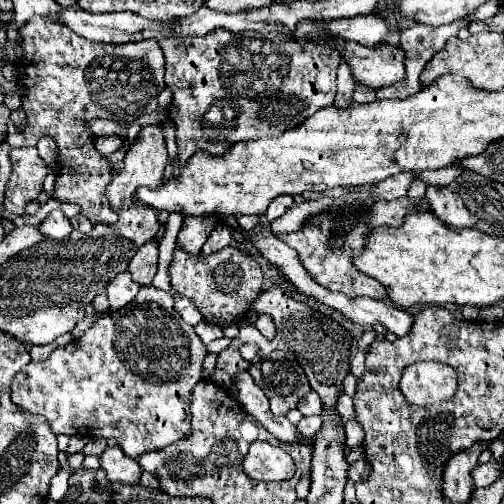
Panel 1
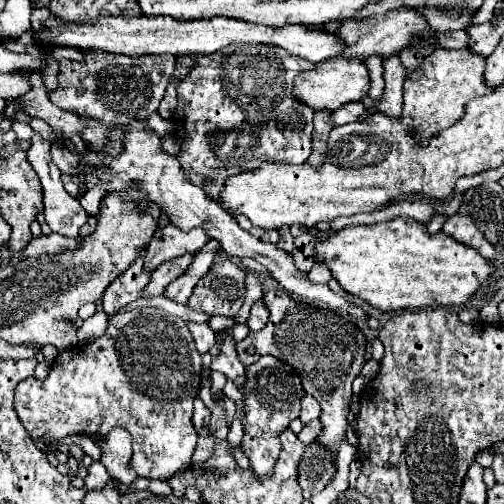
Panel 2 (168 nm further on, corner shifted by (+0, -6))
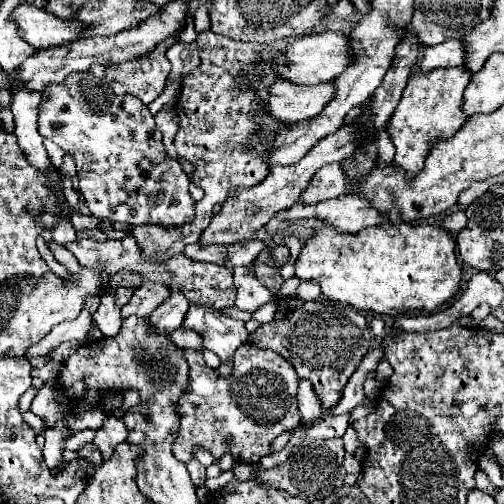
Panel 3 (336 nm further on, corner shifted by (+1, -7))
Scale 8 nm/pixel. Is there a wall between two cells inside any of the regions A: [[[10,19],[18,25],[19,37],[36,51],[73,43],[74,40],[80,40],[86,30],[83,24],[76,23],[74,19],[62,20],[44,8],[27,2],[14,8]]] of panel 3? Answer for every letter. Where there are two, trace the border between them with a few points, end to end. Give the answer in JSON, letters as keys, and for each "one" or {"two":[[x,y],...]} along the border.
{"A":"one"}

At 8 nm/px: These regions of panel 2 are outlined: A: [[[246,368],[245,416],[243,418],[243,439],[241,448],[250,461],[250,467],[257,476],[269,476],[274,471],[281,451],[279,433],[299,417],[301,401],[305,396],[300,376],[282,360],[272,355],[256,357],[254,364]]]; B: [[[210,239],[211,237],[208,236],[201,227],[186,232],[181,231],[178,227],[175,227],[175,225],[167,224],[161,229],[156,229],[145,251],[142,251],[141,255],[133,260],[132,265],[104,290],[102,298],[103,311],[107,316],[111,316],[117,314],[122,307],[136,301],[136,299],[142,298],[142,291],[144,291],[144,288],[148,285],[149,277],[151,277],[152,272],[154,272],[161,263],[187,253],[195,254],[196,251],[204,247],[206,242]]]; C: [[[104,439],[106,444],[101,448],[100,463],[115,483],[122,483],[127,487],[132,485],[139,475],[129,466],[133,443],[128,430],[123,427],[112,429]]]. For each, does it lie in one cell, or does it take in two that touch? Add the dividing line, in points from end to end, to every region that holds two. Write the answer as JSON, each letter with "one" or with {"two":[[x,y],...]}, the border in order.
{"A":"one","B":{"two":[[145,251],[142,255],[142,268],[150,274]]},"C":"one"}

